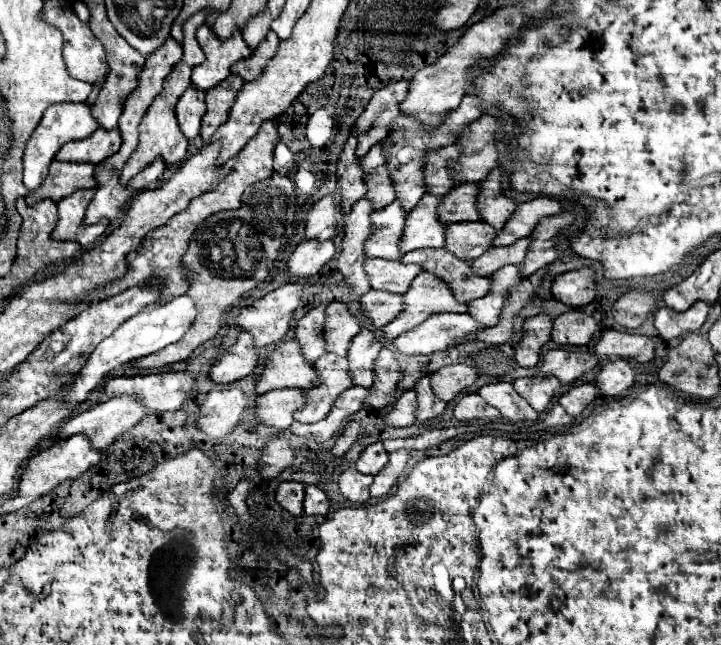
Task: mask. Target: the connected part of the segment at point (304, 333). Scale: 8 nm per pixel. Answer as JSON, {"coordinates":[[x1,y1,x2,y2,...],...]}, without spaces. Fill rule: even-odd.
{"coordinates":[[314,307,310,309,294,329,294,339,300,343,302,355,308,363,314,363,324,355,324,339,322,339,322,323,324,323,324,307]]}

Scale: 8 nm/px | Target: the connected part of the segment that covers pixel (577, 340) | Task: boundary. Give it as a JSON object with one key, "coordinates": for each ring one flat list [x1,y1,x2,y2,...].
{"coordinates":[[572,309,552,321,552,341,558,345,588,345,598,323,592,315]]}

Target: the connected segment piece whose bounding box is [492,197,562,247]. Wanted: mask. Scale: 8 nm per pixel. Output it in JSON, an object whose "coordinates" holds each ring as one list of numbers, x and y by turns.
{"coordinates":[[536,197,528,203,522,203,520,207,516,207,512,217,506,221,504,229,500,229,496,233,492,245,494,247,512,245,514,241,518,241,522,237,528,237,542,217,552,217,560,211,562,211,562,205,550,197]]}

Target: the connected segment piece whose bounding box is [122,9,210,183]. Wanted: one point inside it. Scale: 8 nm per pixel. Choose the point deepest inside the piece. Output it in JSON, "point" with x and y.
{"point":[160,136]}

